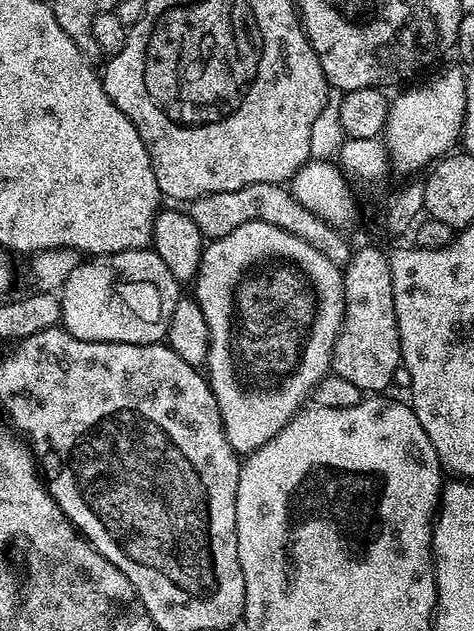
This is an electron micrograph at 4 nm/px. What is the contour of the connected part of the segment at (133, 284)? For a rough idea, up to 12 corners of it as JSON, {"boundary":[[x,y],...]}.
{"boundary":[[155,250],[88,258],[59,289],[86,342],[152,346],[182,298]]}

